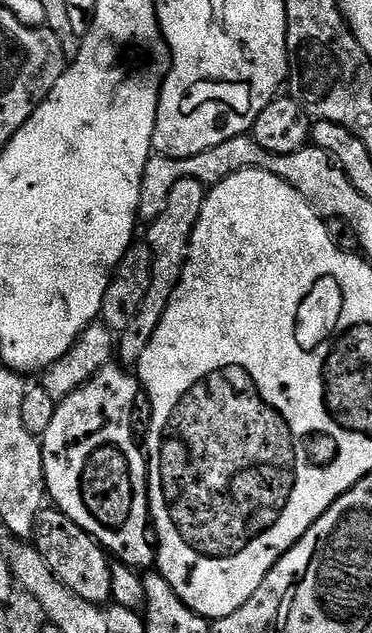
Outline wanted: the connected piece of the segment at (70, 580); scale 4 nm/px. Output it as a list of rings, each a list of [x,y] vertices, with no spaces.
[[[46,507],[41,510],[37,526],[33,528],[32,540],[57,580],[62,581],[70,592],[79,595],[79,599],[87,599],[87,603],[92,605],[104,606],[112,598],[110,558],[91,534],[83,532],[60,509]]]

